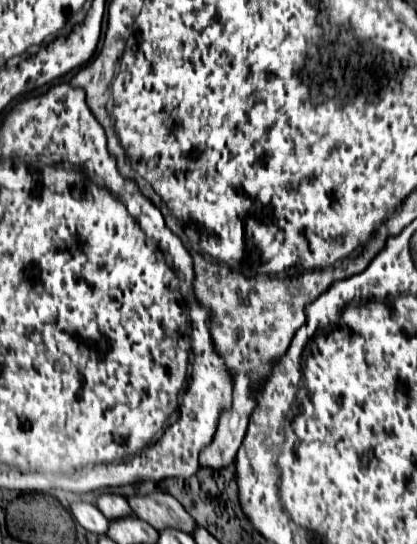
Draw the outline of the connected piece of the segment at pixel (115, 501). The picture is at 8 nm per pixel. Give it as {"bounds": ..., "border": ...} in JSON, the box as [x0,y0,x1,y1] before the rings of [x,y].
{"bounds":[97,495,133,521],"border":[[[101,495],[101,497],[97,499],[97,507],[99,507],[99,511],[101,511],[107,519],[111,519],[111,521],[133,515],[133,509],[129,507],[127,499],[121,497],[121,495]]]}

